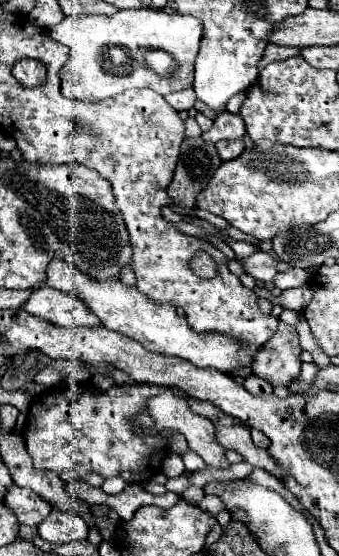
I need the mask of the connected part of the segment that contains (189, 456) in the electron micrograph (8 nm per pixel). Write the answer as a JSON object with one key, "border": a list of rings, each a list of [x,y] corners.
{"border":[[[186,451],[186,453],[182,455],[182,461],[184,461],[184,465],[186,465],[186,471],[190,471],[190,473],[196,473],[196,471],[206,469],[206,463],[204,463],[194,451]]]}

